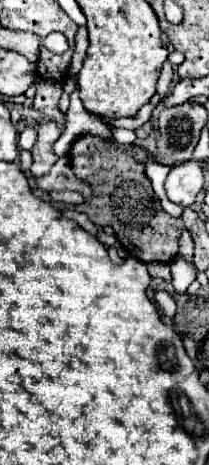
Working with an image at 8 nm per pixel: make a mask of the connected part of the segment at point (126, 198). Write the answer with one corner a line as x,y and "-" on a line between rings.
84,135
72,145
70,155
84,155
84,163
88,163
82,167
74,165
72,171
80,181
92,187
92,197
82,205
78,205
76,209
80,213
86,213
88,219
98,227
110,225
116,231
118,241
130,253
130,257
144,263
152,261
170,263
178,255
178,239
186,229
184,221
182,217
168,215
160,207
160,201
154,199
152,185
144,175
144,165
136,163
128,153
124,153
124,149
140,149
140,147
104,143
100,137
92,135

